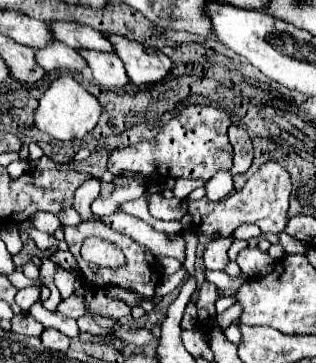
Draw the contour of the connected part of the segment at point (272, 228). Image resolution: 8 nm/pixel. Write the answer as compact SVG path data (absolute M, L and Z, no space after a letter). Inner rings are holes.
M264 163L244 185L242 191L236 192L220 201L208 201L206 197L188 203L188 213L192 215L194 229L208 237L230 237L242 224L253 223L260 227L262 233L280 233L285 229L288 219L288 197L290 197L290 175L280 163Z

